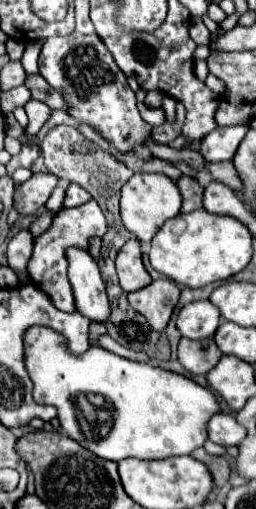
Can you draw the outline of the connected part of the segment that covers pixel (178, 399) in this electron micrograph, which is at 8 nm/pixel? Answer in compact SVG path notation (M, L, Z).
M32 327L26 333L24 343L26 369L34 383L34 401L40 405L54 405L64 433L68 433L74 441L78 441L82 447L102 459L168 459L190 455L208 439L206 423L210 421L210 417L222 411L216 395L210 389L198 385L184 375L154 367L150 363L136 363L118 357L102 347L90 347L80 357L70 355L66 351L66 339L48 327Z

